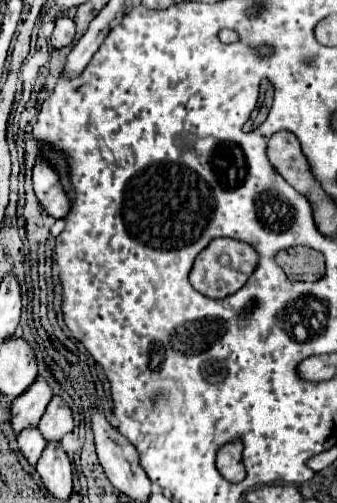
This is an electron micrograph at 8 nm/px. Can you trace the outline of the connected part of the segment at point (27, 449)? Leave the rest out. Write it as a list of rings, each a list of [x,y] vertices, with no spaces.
[[[26,428],[18,436],[18,446],[20,446],[22,454],[28,458],[28,462],[34,466],[46,446],[46,440],[44,440],[44,436],[40,436],[38,428]]]

